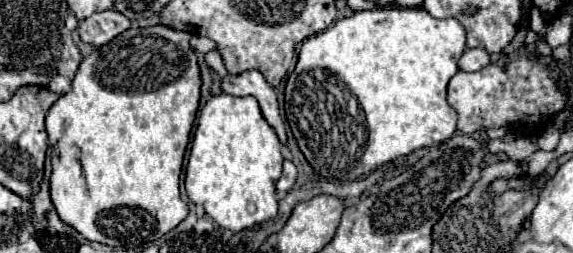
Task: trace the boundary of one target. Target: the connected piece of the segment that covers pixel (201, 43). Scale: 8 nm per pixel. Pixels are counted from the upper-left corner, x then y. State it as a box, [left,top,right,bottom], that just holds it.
[191,34,217,54]

